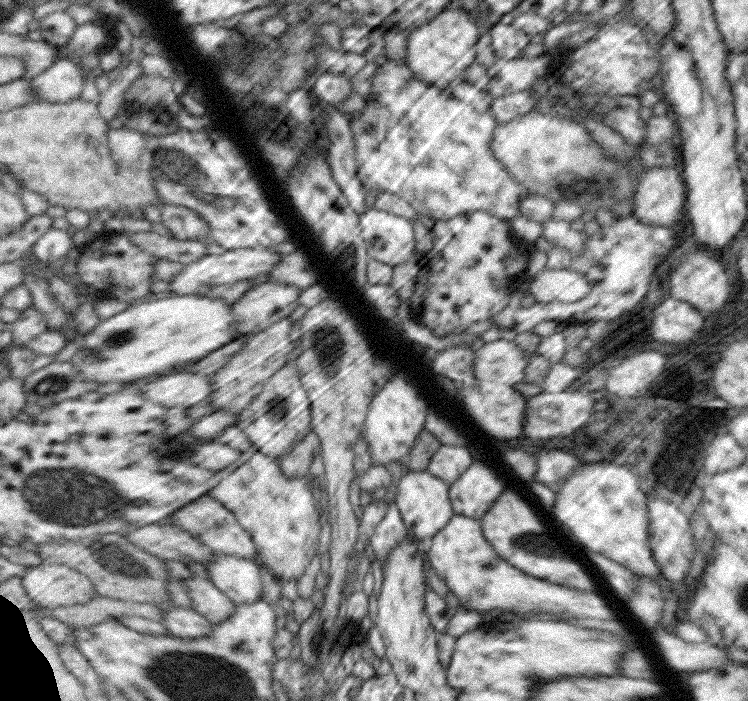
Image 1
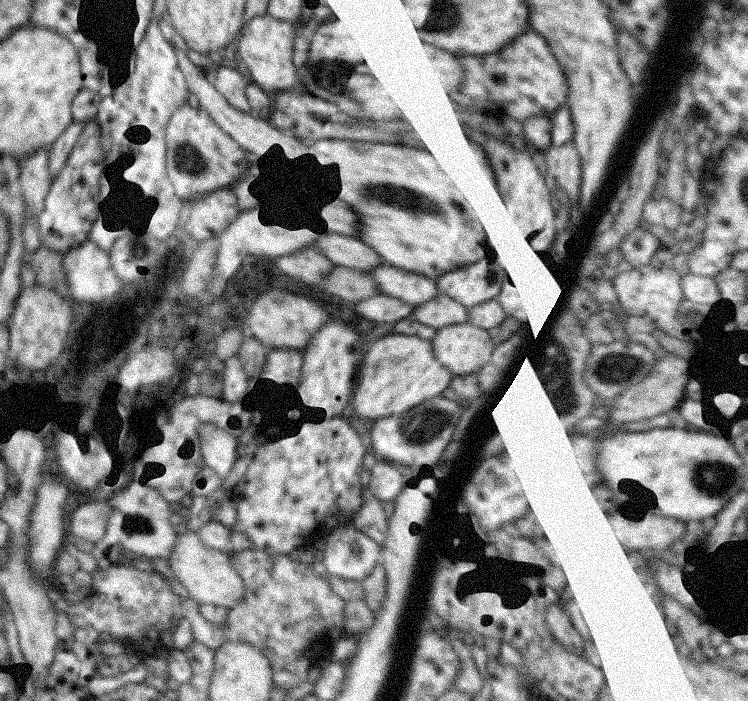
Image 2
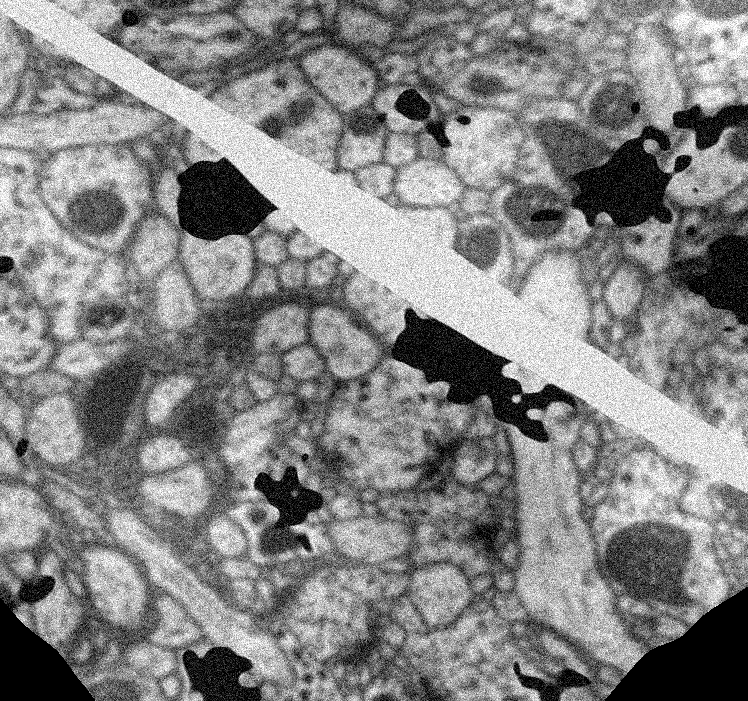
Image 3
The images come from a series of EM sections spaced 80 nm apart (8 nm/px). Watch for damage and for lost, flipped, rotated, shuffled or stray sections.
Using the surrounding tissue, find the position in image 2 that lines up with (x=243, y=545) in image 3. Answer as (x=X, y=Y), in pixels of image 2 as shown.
(x=93, y=539)

